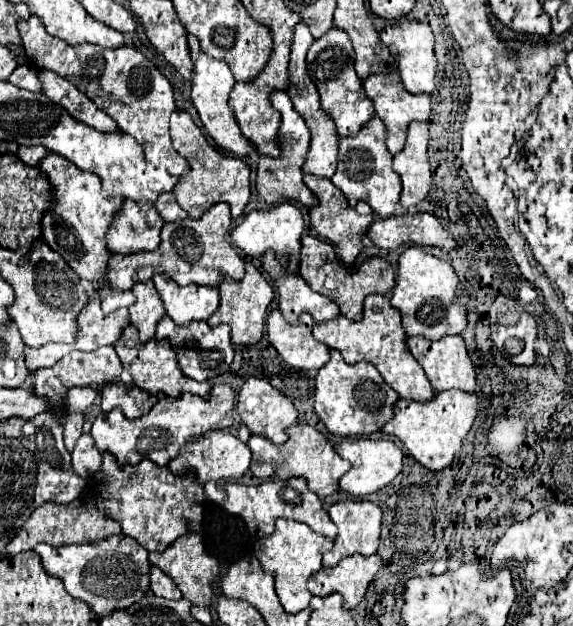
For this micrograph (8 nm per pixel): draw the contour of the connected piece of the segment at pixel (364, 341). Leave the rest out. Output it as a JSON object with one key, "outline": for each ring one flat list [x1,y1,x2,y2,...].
{"outline":[[368,295,364,301,364,317,360,321,352,321,348,317,338,317,336,321,316,323,312,329,314,337,328,345,330,349,338,349,346,363,354,365,358,361,372,363,384,381,402,397,412,401,428,401,434,395,432,385,426,379,424,369,420,363,410,355,404,339,406,333,400,323,400,311,388,305,384,295]]}

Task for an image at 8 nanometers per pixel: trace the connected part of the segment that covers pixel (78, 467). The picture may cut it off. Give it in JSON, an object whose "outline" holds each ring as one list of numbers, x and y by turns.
{"outline":[[84,433,80,439,78,439,78,445,76,449,72,451,72,469,78,477,82,479,88,479,92,473,96,473,96,469,100,469,100,453,94,445,94,439]]}

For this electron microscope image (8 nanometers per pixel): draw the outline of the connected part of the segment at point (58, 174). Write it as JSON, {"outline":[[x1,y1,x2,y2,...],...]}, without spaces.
{"outline":[[48,153,40,165,36,165,52,185,52,203,42,215,42,237,44,241,56,249,68,261,68,265,78,273,78,277,88,279,92,285,100,285,102,297,102,311,110,313,118,307,130,307,136,299,130,291,118,293,104,289,104,271,108,265,108,247,104,235,114,219,114,213,120,209,120,197,106,197,102,195,102,181,94,173,84,173,76,169,76,165,64,161,58,153]]}

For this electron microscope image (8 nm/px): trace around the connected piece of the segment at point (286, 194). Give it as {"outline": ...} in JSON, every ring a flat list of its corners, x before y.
{"outline":[[276,89,270,93,272,107,282,115,280,123,280,157,260,157,258,169,256,169,256,191,268,201,268,203,282,203,282,201,296,201,306,207,312,207,318,203,316,195,304,185,302,181,302,163,308,153,310,145,310,131,304,123,304,119,292,109,292,101,286,91]]}

